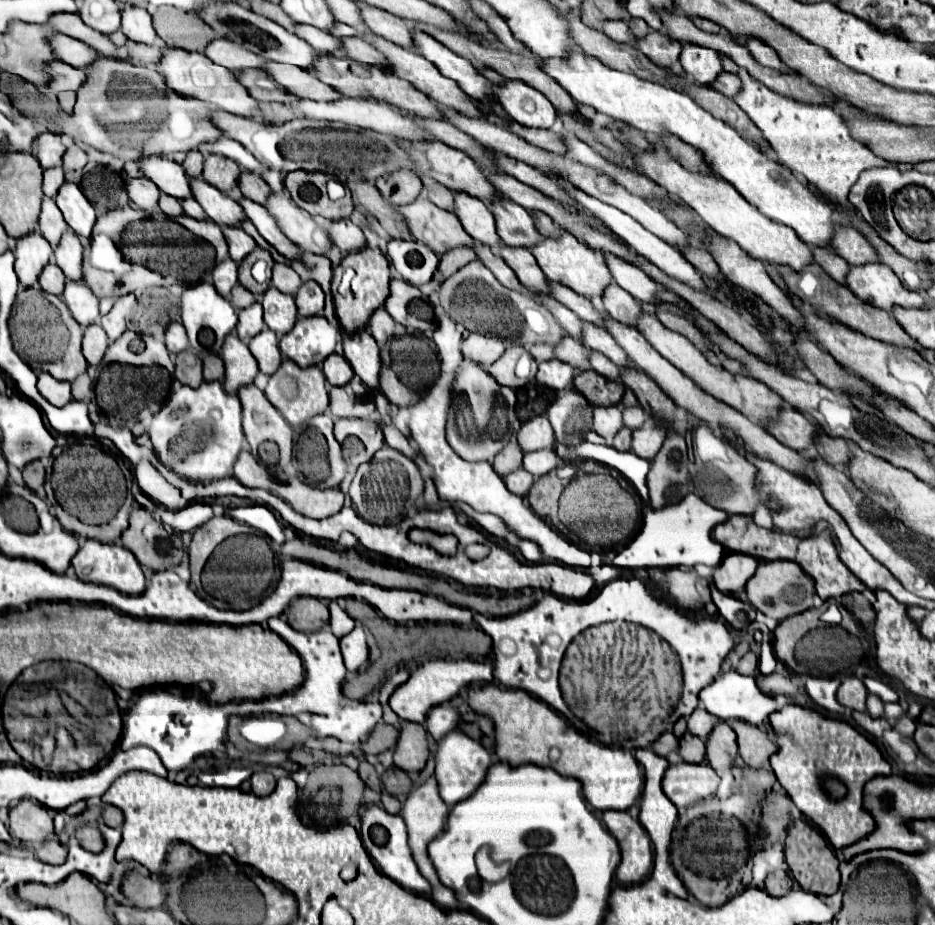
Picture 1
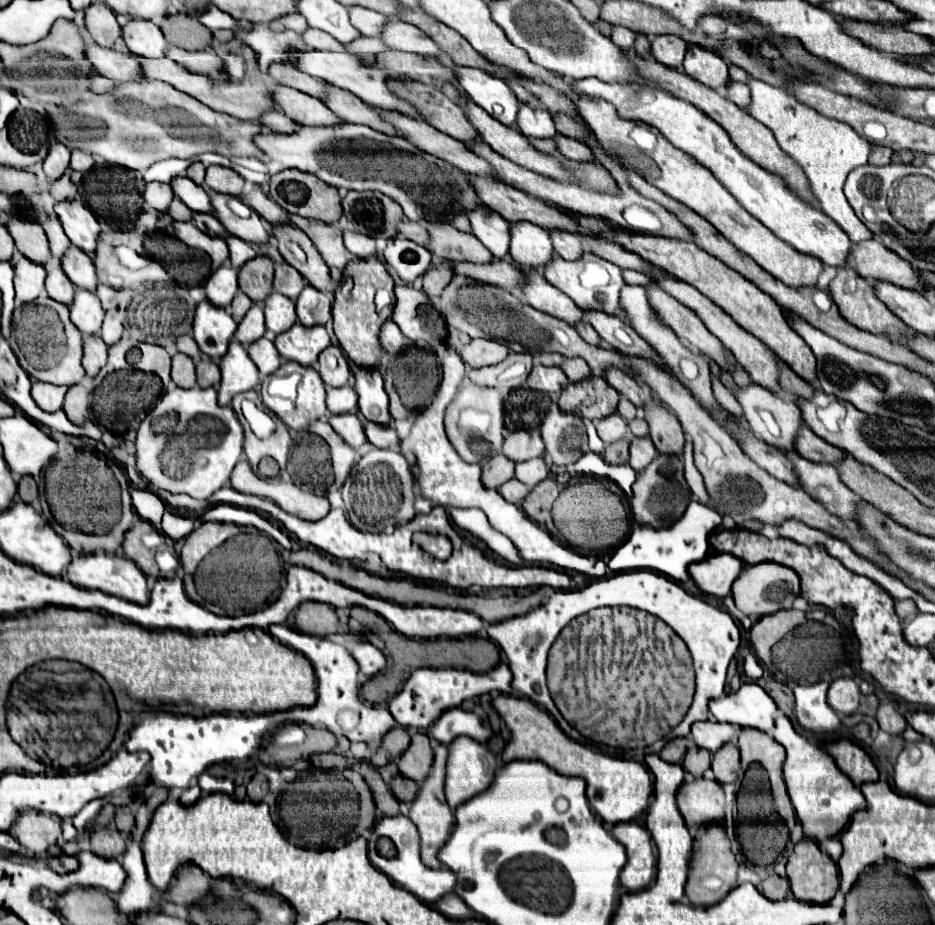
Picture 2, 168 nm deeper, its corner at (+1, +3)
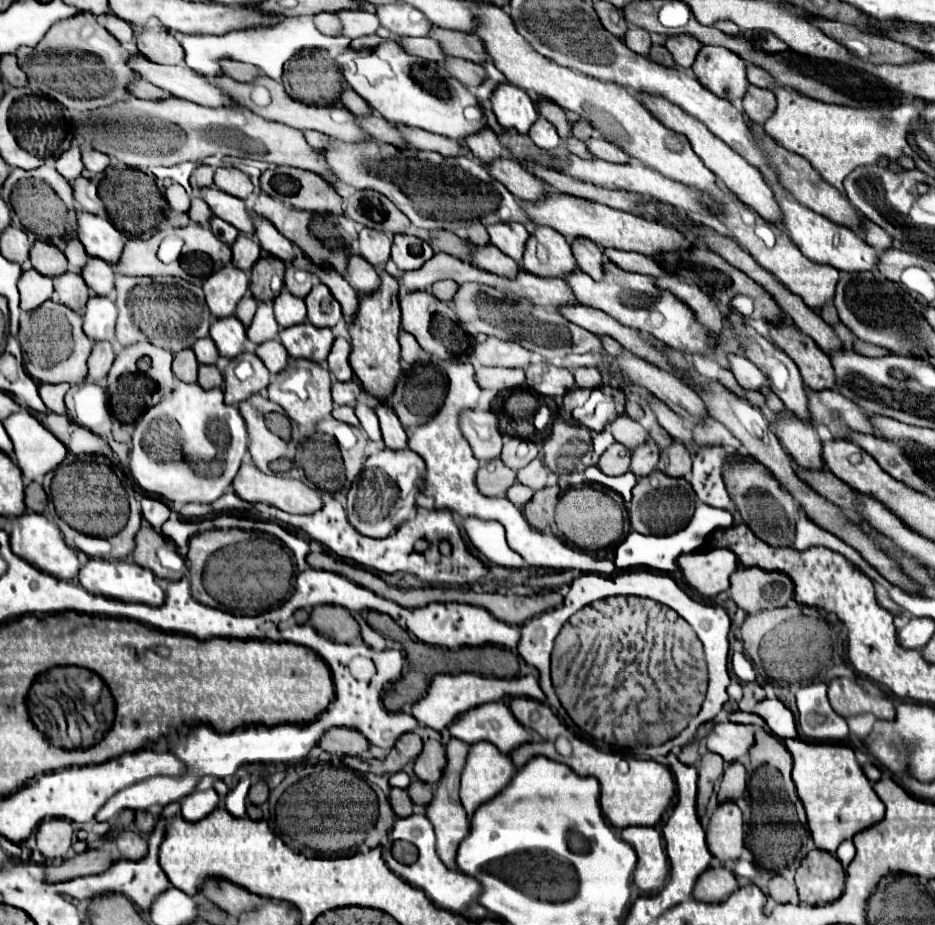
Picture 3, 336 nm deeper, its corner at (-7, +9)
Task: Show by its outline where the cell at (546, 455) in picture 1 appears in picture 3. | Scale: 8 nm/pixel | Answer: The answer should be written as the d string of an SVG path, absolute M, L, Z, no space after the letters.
M533 459L527 467L517 471L517 479L535 491L547 487L547 477L549 477L549 469L541 459Z

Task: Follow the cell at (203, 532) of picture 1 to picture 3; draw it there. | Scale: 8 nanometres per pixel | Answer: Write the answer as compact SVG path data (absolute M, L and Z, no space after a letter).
M211 529L211 531L191 537L189 553L187 553L187 567L191 573L191 577L189 577L191 579L191 595L199 603L209 605L209 607L221 607L215 599L209 597L209 593L201 585L201 573L203 573L203 565L205 565L207 557L225 545L239 543L249 537L251 537L251 533L241 531L241 529Z

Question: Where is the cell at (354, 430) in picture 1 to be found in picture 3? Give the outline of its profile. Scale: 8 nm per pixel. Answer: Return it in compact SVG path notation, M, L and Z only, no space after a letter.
M335 405L335 409L333 409L333 417L339 419L339 421L343 421L343 423L349 423L349 425L359 427L359 419L357 419L353 407L347 407L347 405L339 407L339 405Z

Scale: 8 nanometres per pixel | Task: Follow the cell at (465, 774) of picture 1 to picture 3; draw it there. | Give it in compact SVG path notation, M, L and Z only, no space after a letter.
M479 741L475 745L469 745L469 753L467 753L467 761L465 761L465 769L461 775L461 803L467 811L467 815L471 817L473 811L485 803L487 799L493 799L513 777L513 773L517 771L517 767L511 763L509 755L503 755L499 749L495 749L491 743Z

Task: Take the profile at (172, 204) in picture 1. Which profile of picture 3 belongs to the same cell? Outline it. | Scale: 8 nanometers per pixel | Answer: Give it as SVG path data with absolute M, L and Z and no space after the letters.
M193 197L193 199L191 199L189 217L191 217L195 223L199 223L201 227L209 227L211 215L213 215L213 213L211 213L209 205L207 205L203 199L199 199L199 197Z

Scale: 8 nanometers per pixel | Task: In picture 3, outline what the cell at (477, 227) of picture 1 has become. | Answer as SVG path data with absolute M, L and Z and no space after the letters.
M495 223L487 227L487 233L495 247L499 247L505 255L521 263L525 241L529 235L521 223Z

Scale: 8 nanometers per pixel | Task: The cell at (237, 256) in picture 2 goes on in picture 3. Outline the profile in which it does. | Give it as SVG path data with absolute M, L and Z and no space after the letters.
M239 233L239 237L231 245L231 249L233 249L233 263L235 263L235 267L239 267L243 271L249 271L253 267L253 263L261 257L259 243L253 237L245 235L245 233Z

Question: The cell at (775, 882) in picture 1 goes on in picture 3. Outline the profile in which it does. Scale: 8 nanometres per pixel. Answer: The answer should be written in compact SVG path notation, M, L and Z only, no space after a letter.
M777 875L771 881L771 889L769 895L779 901L779 903L797 903L797 889L793 883L789 883L785 877Z

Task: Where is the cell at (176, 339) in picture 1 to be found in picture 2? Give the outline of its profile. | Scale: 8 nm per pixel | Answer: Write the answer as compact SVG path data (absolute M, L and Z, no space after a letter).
M191 335L179 337L179 339L177 339L177 349L179 349L181 353L190 356L192 359L195 359L200 353L198 346L195 345L195 339L193 339Z

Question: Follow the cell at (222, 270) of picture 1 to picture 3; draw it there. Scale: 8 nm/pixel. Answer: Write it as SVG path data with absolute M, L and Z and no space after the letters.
M225 265L203 281L207 305L215 317L227 317L235 313L239 299L249 289L249 275L235 265Z

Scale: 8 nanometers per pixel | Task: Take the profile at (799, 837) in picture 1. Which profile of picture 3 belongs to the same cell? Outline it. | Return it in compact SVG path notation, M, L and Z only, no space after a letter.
M809 851L795 873L799 899L809 905L825 905L843 893L845 871L839 859L827 851Z

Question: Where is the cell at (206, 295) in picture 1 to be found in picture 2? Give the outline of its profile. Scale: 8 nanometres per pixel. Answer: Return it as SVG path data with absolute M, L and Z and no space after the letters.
M201 301L197 305L193 319L193 337L199 349L213 361L219 361L227 353L235 329L237 323L225 309L213 307L209 301Z

